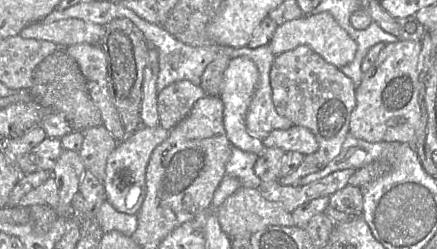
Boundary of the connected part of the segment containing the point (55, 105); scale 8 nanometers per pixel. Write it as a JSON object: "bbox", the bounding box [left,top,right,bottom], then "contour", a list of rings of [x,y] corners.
{"bbox":[32,47,103,133],"contour":[[[59,47],[43,59],[34,69],[32,80],[32,98],[49,111],[62,114],[73,131],[84,133],[103,124],[101,114],[89,95],[86,79],[75,59],[68,54],[67,47]]]}

